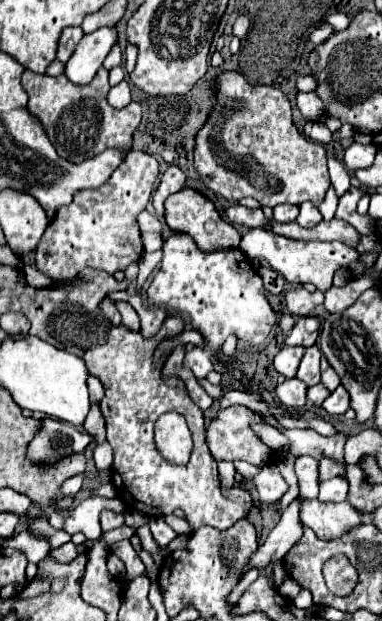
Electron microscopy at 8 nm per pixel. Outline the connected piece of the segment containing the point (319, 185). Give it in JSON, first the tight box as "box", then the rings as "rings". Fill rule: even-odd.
{"box":[195,72,329,206],"rings":[[[221,72],[213,80],[215,84],[215,106],[203,124],[203,128],[195,136],[195,170],[203,184],[215,194],[239,202],[245,196],[251,196],[261,202],[261,206],[279,206],[279,204],[301,204],[313,202],[319,206],[329,188],[329,172],[327,172],[327,152],[321,144],[303,138],[293,124],[291,104],[287,96],[265,84],[249,84],[239,72]]]}

